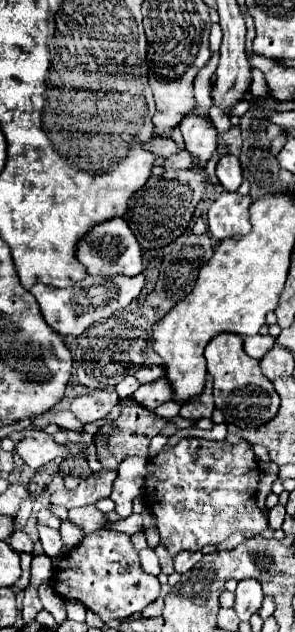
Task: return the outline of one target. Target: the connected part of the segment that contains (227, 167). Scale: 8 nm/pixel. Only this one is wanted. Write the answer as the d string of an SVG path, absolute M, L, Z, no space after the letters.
M223 155L217 163L217 177L227 191L237 191L243 181L239 159L235 155Z

